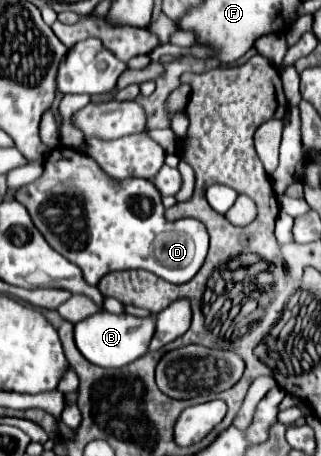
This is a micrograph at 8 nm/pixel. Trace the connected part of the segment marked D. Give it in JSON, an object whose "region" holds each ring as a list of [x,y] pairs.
{"region":[[[56,147],[44,161],[44,173],[38,181],[16,191],[16,199],[28,209],[34,225],[46,241],[68,261],[78,265],[88,285],[96,287],[106,271],[146,269],[170,283],[188,283],[202,267],[208,253],[206,227],[196,219],[168,221],[164,217],[162,195],[148,179],[126,179],[126,183],[110,183],[98,163],[70,147]]]}

